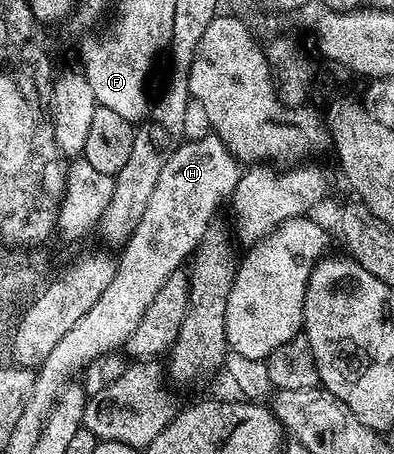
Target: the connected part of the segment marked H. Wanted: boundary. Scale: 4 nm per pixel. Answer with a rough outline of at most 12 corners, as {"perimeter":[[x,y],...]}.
{"perimeter":[[210,135],[165,161],[113,281],[35,371],[38,433],[195,254],[241,174]]}

